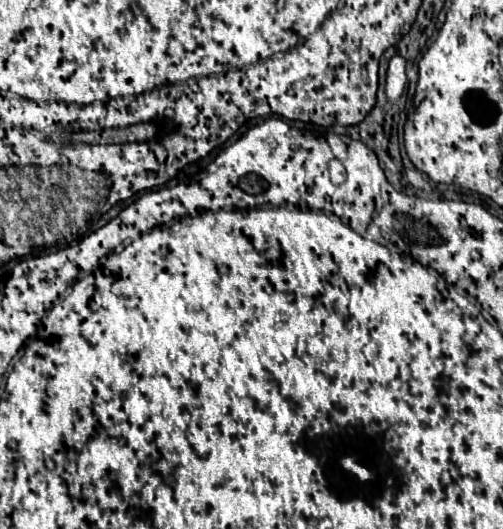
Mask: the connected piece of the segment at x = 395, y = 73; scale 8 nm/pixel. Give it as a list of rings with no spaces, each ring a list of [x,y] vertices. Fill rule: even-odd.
[[[394,55],[388,65],[388,75],[386,75],[386,95],[390,101],[400,99],[400,95],[406,89],[406,59],[400,55]]]

